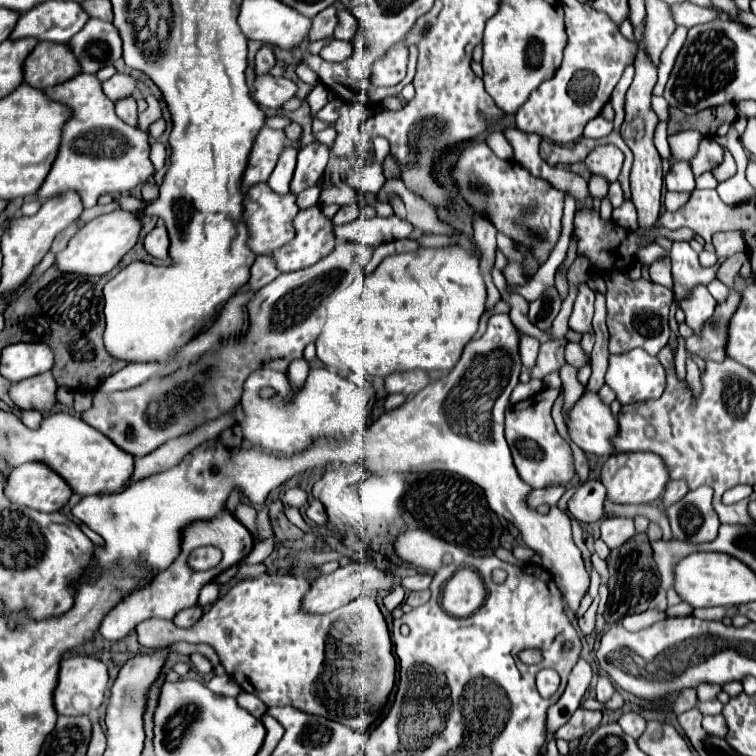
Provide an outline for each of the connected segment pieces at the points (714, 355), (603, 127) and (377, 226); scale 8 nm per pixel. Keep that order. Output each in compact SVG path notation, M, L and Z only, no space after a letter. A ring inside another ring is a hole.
M732 291L724 303L716 305L714 315L704 325L702 335L688 337L686 339L686 351L692 355L698 355L706 361L722 361L726 359L724 343L726 343L726 321L734 315L734 309L738 307L740 293Z
M602 115L594 117L594 121L590 121L584 129L584 137L592 137L592 139L606 137L608 133L612 133L612 121L606 121Z
M374 217L374 219L356 219L346 225L334 225L334 237L338 241L352 241L360 245L372 245L378 247L386 241L406 239L412 233L412 225L408 221L402 221L400 217Z

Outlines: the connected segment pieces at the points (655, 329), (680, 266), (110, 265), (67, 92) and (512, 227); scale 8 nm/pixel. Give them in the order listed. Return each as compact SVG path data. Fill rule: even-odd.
M608 273L606 281L606 309L608 309L608 329L610 329L610 353L626 353L630 349L644 349L650 355L656 355L670 339L668 315L672 293L652 281L632 281L624 273Z
M672 241L670 247L670 259L672 259L672 277L674 277L674 291L676 299L680 299L690 293L694 285L708 285L716 279L716 271L726 259L718 259L714 267L702 267L698 261L696 251L686 241Z
M116 209L108 215L100 215L78 229L78 233L68 241L66 249L62 249L56 255L54 267L62 273L102 277L102 275L110 273L120 263L120 259L136 245L140 229L142 229L140 219L134 213L128 213L124 209Z
M80 73L60 85L44 89L44 93L50 101L66 105L72 115L62 127L58 155L50 167L50 173L36 191L38 199L74 191L80 195L84 207L88 209L96 205L100 195L128 193L136 185L142 185L150 175L154 175L154 167L148 157L148 135L144 131L138 133L138 129L116 117L114 103L104 95L102 83L96 79L96 75Z
M468 141L468 145L462 147L454 165L454 177L458 181L460 195L468 205L472 205L476 211L488 213L494 221L494 227L508 235L512 241L534 245L534 253L538 253L542 263L546 263L548 253L554 249L562 229L560 219L564 193L560 189L554 189L550 183L530 175L526 169L522 169L522 165L514 161L498 159L486 143L478 141ZM524 207L534 209L534 213L524 215Z

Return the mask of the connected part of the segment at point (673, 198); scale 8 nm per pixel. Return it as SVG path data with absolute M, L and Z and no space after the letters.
M670 193L670 199L666 199L666 207L670 211L680 209L690 199L690 193Z

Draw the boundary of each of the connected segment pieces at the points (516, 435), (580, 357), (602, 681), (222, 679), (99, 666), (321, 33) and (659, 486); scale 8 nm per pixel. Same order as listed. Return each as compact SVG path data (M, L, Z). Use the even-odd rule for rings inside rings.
M544 387L534 397L510 405L506 409L506 441L512 449L512 459L516 471L524 483L530 487L550 487L550 485L566 485L574 479L574 457L566 439L562 439L552 421L552 405L558 397L560 389Z
M567 343L565 347L565 359L566 363L574 365L576 369L580 369L580 367L586 365L586 357L584 357L584 353L582 353L582 348L579 343Z
M598 677L598 685L596 685L596 699L600 703L606 703L614 693L614 687L610 685L608 677Z
M214 675L208 683L210 691L214 691L216 695L226 695L226 697L236 697L240 693L240 687L236 683L232 683L232 679L228 675Z
M79 654L60 661L58 685L54 689L54 709L58 715L88 715L104 701L104 689L108 685L108 669L94 656Z
M326 7L322 15L312 19L312 29L310 29L310 39L328 39L336 27L336 9Z
M616 453L604 461L600 471L600 481L606 487L606 499L616 505L652 503L662 497L668 479L662 459L654 457L654 453Z

